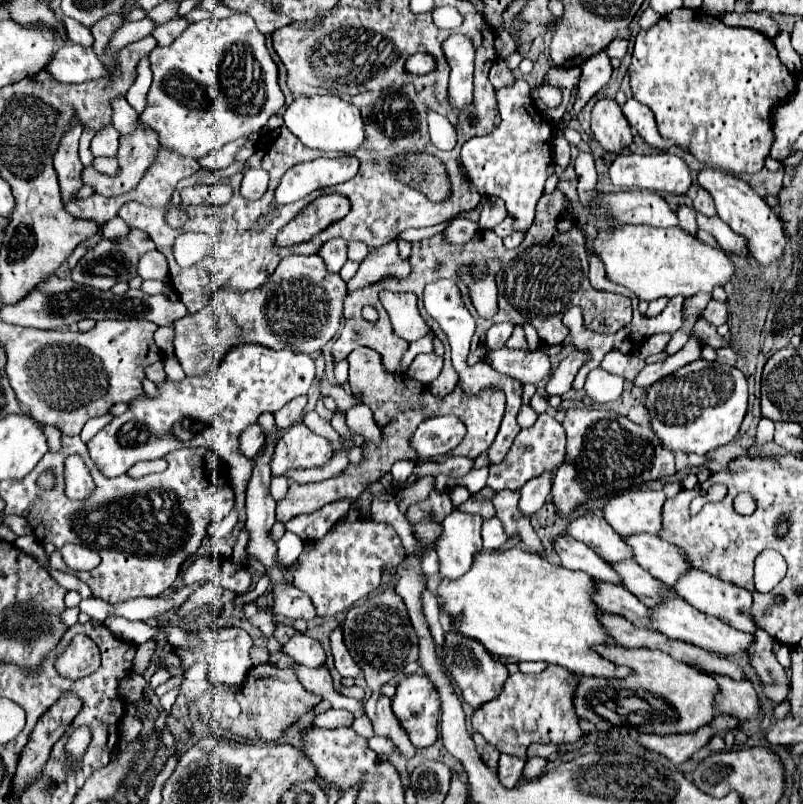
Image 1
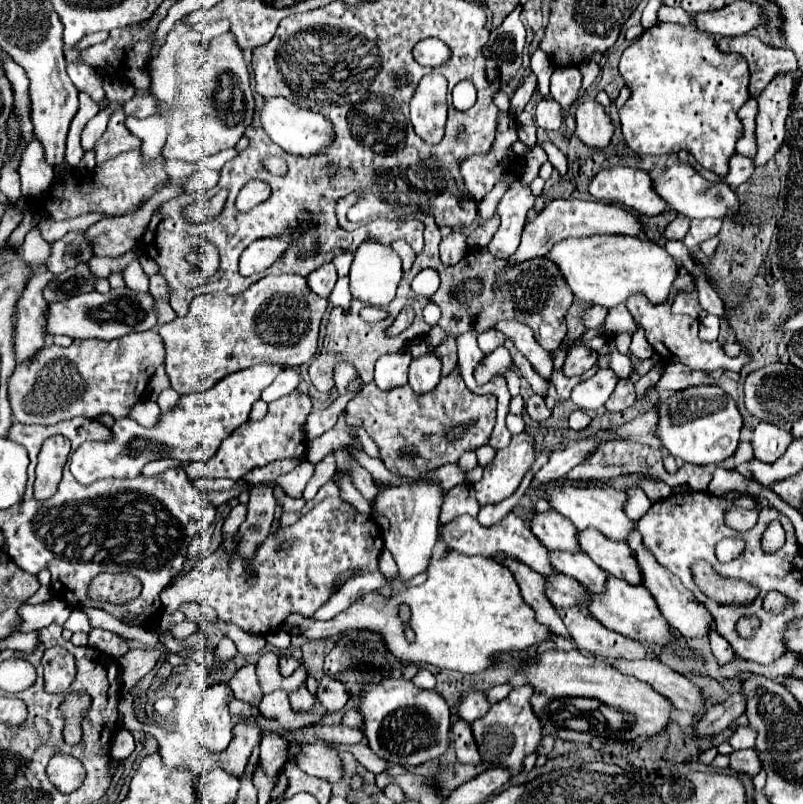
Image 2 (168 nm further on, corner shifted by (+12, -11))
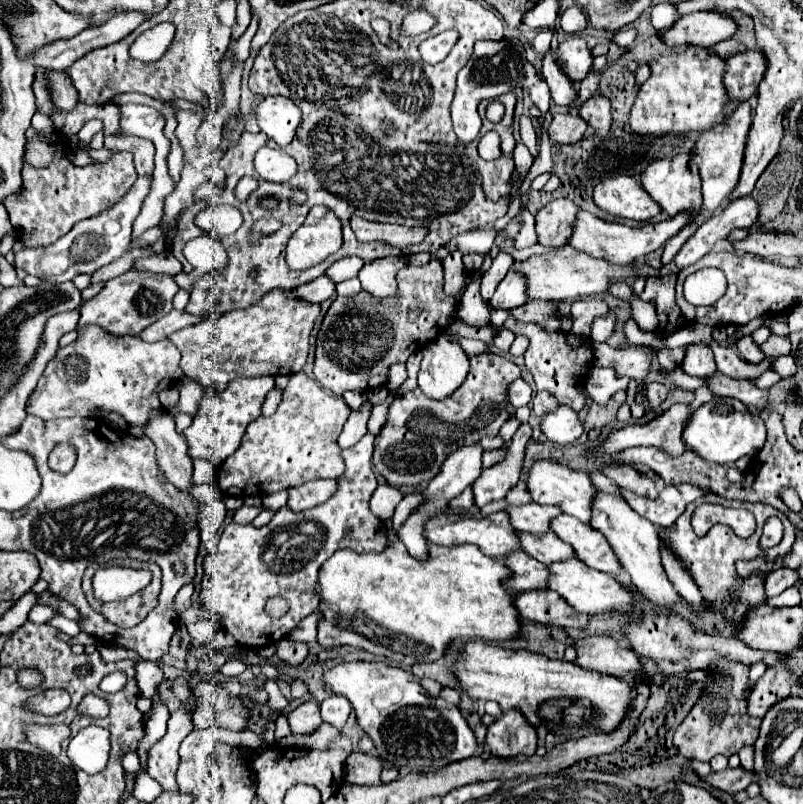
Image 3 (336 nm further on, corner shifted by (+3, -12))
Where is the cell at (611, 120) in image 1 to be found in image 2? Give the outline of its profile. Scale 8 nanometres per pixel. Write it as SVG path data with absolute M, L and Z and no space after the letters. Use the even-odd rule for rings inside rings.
M585 101L577 107L575 135L589 147L605 149L613 137L613 123L597 101Z

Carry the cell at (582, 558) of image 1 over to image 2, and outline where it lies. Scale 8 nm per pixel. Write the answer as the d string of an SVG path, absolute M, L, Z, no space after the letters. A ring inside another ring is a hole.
M513 513L507 515L503 521L499 521L493 527L483 527L477 519L473 519L469 515L463 515L463 517L457 517L455 521L447 523L441 537L449 545L449 549L455 549L455 551L465 553L465 555L495 557L495 553L505 553L507 557L523 561L525 565L529 565L531 569L541 573L543 577L549 577L549 575L557 573L557 571L553 571L553 565L549 563L549 549L541 541L537 541L537 537L529 531L529 525Z

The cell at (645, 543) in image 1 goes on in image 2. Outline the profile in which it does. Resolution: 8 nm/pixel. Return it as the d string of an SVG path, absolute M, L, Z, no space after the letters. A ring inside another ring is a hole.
M585 529L579 533L579 545L609 575L627 583L641 583L641 567L637 567L637 559L625 541L611 541L597 529Z

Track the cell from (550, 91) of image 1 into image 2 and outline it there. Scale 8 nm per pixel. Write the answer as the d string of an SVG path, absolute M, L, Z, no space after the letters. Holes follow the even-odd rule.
M543 99L537 105L535 119L537 119L537 125L543 127L543 129L547 129L547 131L559 129L561 123L563 123L563 109L561 109L561 105L557 101Z

